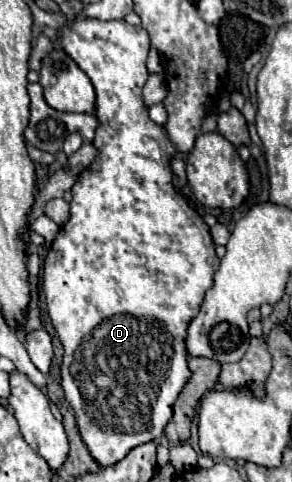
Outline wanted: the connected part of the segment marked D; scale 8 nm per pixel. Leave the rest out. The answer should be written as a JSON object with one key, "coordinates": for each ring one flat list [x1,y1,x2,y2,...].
{"coordinates":[[75,18,73,22,67,22,67,26,63,26,59,30,57,36,57,46,73,58,73,62,89,76,95,94,97,94,97,102,95,102,95,116,99,120,99,128,95,132,95,140,93,144,99,150,99,156,95,158,95,162,89,166,89,170,85,170,77,184,73,186,73,200,71,200,71,216,69,220,61,226,57,238,53,240,53,244,49,246,49,254,45,258,43,264,43,288,45,288,45,300,47,300,47,312,49,318,53,322,53,328,63,344,63,364,61,364,61,386,65,392,65,400,71,404,73,412,75,412,75,420,77,420,77,428,79,434,83,438,83,444,89,448,89,454,93,456,93,460,101,466,113,466,119,460,123,460,135,446,157,440,163,434,165,424,169,422,171,414,173,414,173,404,181,392,181,388,185,386,185,382,189,380,191,372,187,368,187,352,185,352,185,336,187,336,187,324,191,318,195,318,195,314,199,312,199,306,203,302,205,292,213,286,213,272,217,272,217,264,219,258,215,254,215,244,211,240,209,234,209,226,203,222,203,218,187,204,187,200,175,192,173,184,171,184,171,168,169,162,171,158,177,154,173,144,167,138,167,132,159,126,159,148,151,148,153,138,155,138,155,124,149,120,147,116,147,108,143,106,141,100,141,88,145,86,149,74,147,74,147,56,149,56,149,34,145,32,143,26,131,26,125,20,111,20,111,22,101,22,101,20,91,20,91,18]]}

